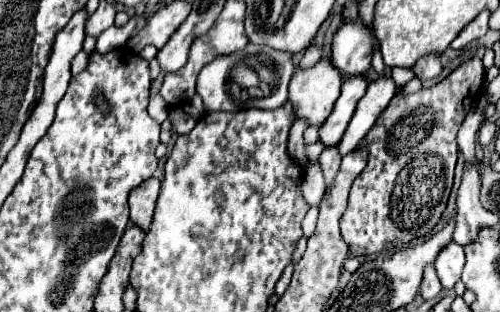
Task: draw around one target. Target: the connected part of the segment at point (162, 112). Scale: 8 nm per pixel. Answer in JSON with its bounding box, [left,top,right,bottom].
[149,71,169,123]

